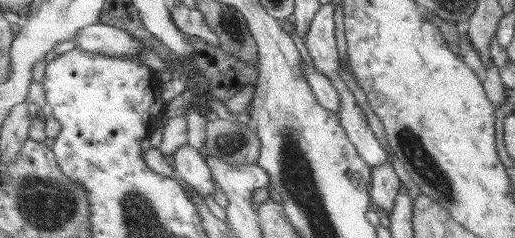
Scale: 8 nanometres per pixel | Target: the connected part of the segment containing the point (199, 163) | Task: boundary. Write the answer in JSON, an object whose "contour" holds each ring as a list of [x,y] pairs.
{"contour":[[[186,145],[175,155],[175,170],[178,176],[190,184],[200,195],[216,193],[216,182],[207,158],[196,147]]]}

